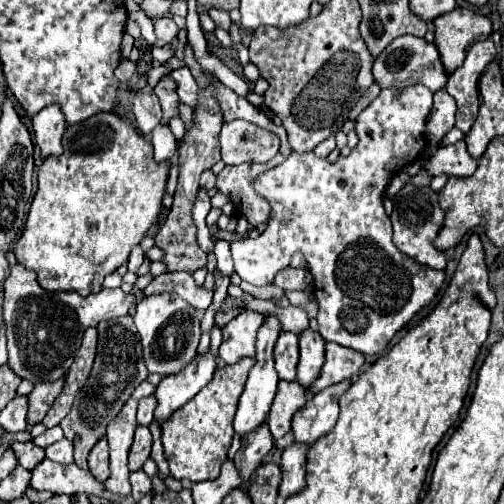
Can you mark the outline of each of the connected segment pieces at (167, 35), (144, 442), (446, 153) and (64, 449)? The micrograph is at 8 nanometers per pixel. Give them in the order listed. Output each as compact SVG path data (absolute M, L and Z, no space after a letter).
M162 16L162 18L154 20L154 32L156 32L156 38L170 44L172 38L178 34L178 26L174 24L174 20L170 16Z
M138 426L132 448L130 448L130 462L128 462L128 468L132 472L142 470L144 462L150 456L150 448L152 448L152 434L150 434L148 426Z
M458 140L456 144L438 148L438 152L428 160L426 168L432 176L470 176L478 168L478 160L468 154L466 140Z
M62 438L60 442L54 442L54 444L50 444L50 446L46 448L46 458L54 460L54 462L60 462L60 464L70 464L70 462L74 462L72 454L74 454L74 446L72 446L72 442L68 442L66 438Z

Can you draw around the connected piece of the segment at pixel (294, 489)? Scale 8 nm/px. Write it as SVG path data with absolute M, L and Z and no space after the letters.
M292 444L282 452L282 482L278 488L278 498L286 500L292 494L298 494L306 486L306 450L304 444Z

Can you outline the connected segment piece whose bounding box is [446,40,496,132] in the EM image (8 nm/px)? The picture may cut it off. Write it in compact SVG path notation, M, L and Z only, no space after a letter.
M482 40L470 46L464 64L448 78L446 90L456 100L456 128L468 132L478 114L478 80L488 62L496 58L492 40Z

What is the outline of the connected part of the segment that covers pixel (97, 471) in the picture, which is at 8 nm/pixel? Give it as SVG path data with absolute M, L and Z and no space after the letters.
M102 438L96 442L96 446L92 448L90 456L88 456L88 466L90 466L90 472L96 480L104 482L108 478L108 440Z

